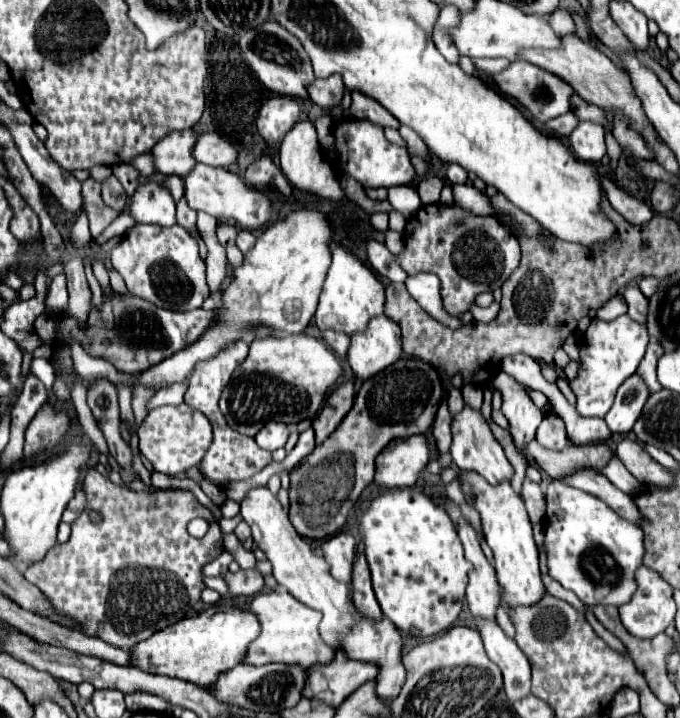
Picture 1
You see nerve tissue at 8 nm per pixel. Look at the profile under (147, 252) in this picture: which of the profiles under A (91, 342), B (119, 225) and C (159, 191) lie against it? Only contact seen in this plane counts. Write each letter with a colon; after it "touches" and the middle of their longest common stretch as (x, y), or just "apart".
A: touches (163, 307)
B: touches (129, 229)
C: touches (157, 224)

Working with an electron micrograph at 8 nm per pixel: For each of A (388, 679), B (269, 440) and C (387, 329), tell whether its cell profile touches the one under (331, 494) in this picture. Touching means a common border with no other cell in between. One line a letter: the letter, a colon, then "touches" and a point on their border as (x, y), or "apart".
A: touches (295, 527)
B: apart
C: touches (381, 370)

